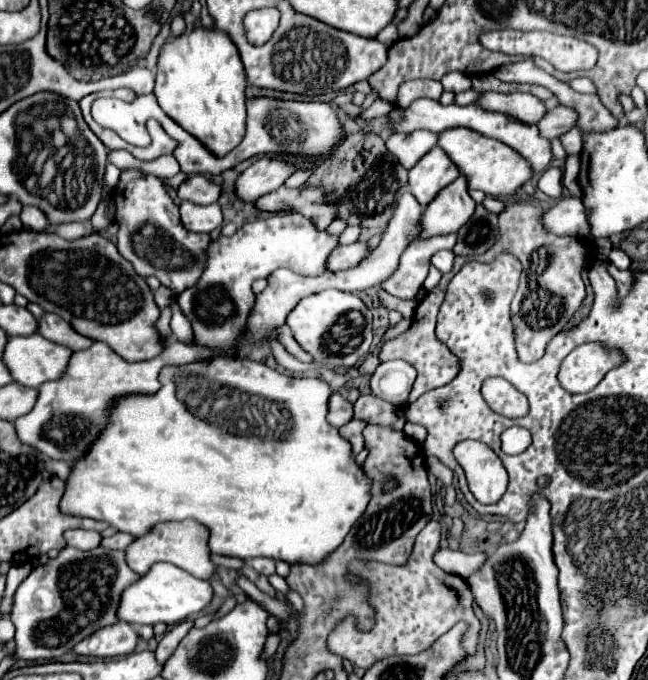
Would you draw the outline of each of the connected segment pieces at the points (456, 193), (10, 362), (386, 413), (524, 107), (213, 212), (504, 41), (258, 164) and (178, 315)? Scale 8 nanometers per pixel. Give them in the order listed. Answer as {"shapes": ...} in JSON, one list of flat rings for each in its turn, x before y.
{"shapes":[[[459,175,449,187,443,187,441,193,425,207,425,215,421,217,421,235,419,239,433,237,433,235,447,235,457,233,463,227,473,211,475,201,469,195,465,175]],[[33,333,29,337,9,337,5,353,3,353,3,361,9,367,9,371,17,383,37,389,37,387,41,387,41,383,61,379,61,375,65,373,65,367,69,363,69,355,73,355,73,351,69,347,57,345,57,343,41,337,39,333]],[[367,393,361,395,355,403,355,419,363,419,375,425,389,425,395,429,403,429,405,417,403,411,385,403,385,399,377,399,377,395]],[[483,93,483,97,477,101,483,109,499,111,505,115,511,115,523,123,535,125,541,117,545,117,545,105,541,99,529,93]],[[181,201,181,223,187,231,193,233,211,233,213,229,223,225,221,205,197,205,189,201]],[[503,29,503,31,489,31,481,35,481,43,485,49,501,51,505,55,525,55,525,57,543,57,549,61,557,71,587,71,597,63,597,49,581,39,557,35,549,31,515,31,515,29]],[[263,155,247,167,235,183,235,193,243,201,255,201,265,193,279,189,287,177,297,171,297,163,279,155]],[[173,303,171,307,173,307,173,319,171,319,171,331,173,331,173,335,171,335,171,339,173,341,183,341,183,343,193,341,193,329,191,329,189,319,181,313,177,303]]]}

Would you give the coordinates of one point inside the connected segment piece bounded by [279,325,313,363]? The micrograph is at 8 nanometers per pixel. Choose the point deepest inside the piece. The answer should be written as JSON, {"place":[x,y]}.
{"place":[285,337]}

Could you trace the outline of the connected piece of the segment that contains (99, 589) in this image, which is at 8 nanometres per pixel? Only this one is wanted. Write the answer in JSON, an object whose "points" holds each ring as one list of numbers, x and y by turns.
{"points":[[75,547,63,549,59,557,33,569,15,593,11,609,11,621,17,627,15,659,59,659,93,631,117,623,117,603,121,599,121,591,137,579,139,575,125,563,125,551,105,547,97,547,93,551,77,551]]}

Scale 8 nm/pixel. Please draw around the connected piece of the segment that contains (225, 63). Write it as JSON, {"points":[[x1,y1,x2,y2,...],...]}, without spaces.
{"points":[[195,27,189,33,171,37,163,43,157,59,157,81,155,97,161,109,175,119,185,131,195,135,209,151,215,151,219,157,237,147,245,135,245,71,235,43,223,31,211,31,205,27]]}

